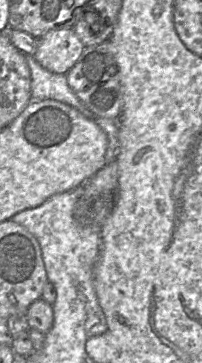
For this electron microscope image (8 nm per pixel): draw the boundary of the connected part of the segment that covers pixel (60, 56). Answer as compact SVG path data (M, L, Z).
M72 29L51 30L37 39L37 50L33 57L49 72L66 75L84 48Z

